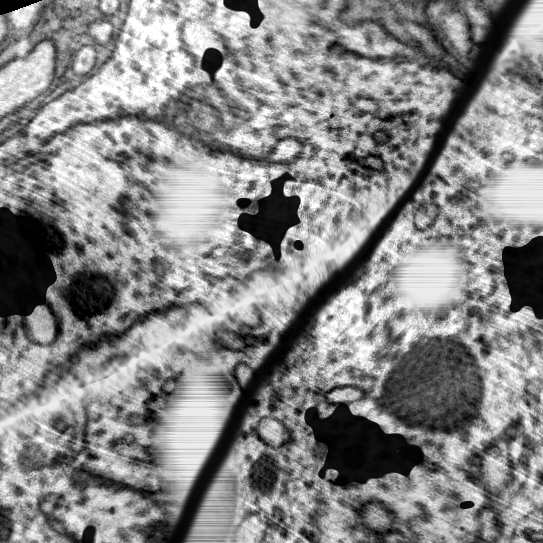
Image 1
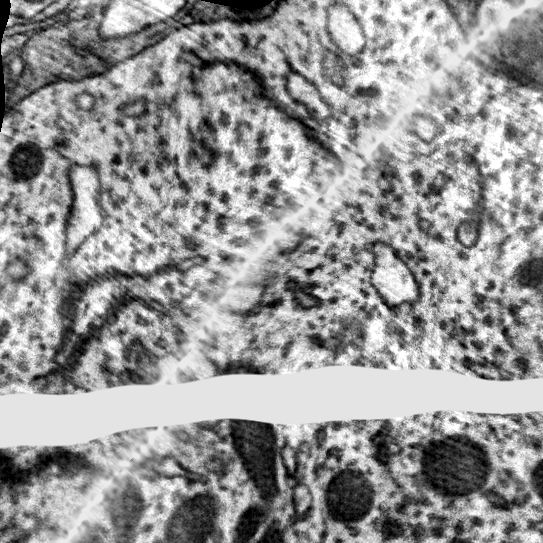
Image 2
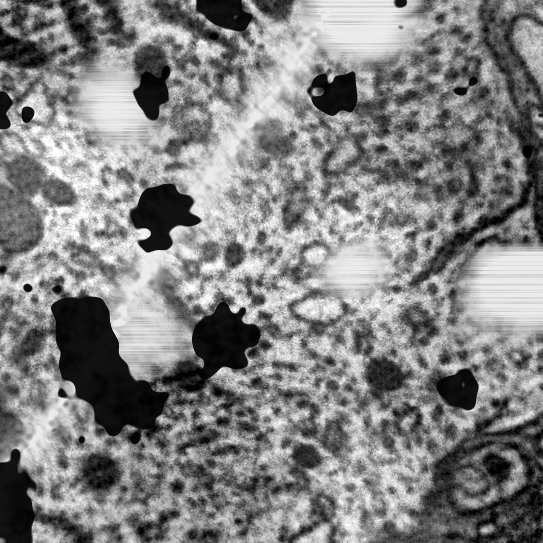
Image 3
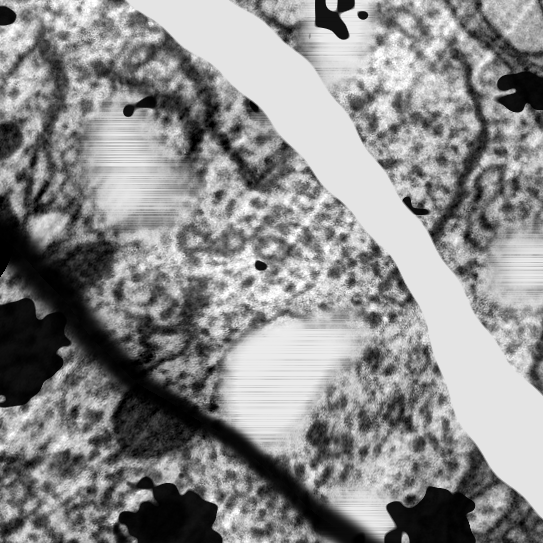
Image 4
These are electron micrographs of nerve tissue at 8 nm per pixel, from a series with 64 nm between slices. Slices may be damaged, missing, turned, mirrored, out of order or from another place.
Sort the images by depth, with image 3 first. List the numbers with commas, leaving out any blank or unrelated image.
3, 2, 4, 1

